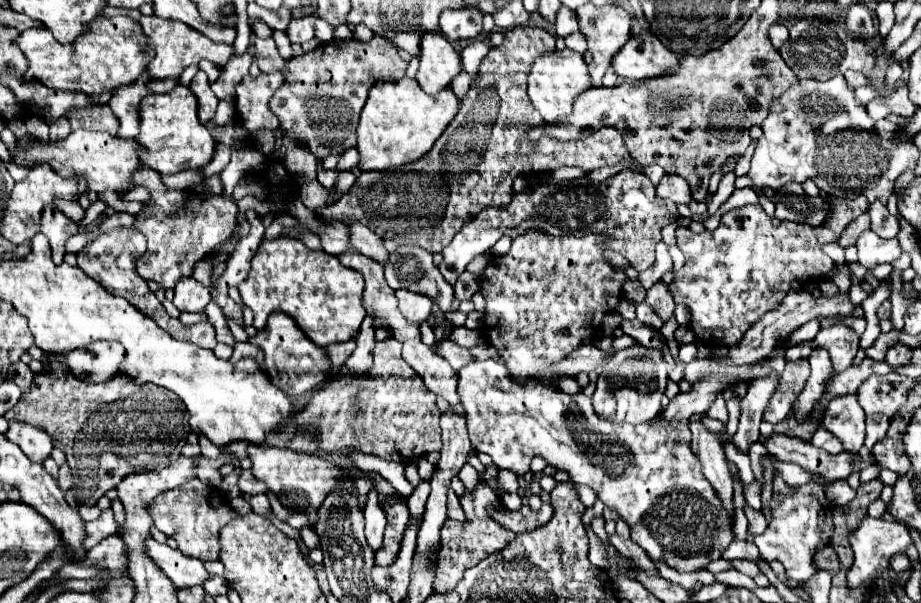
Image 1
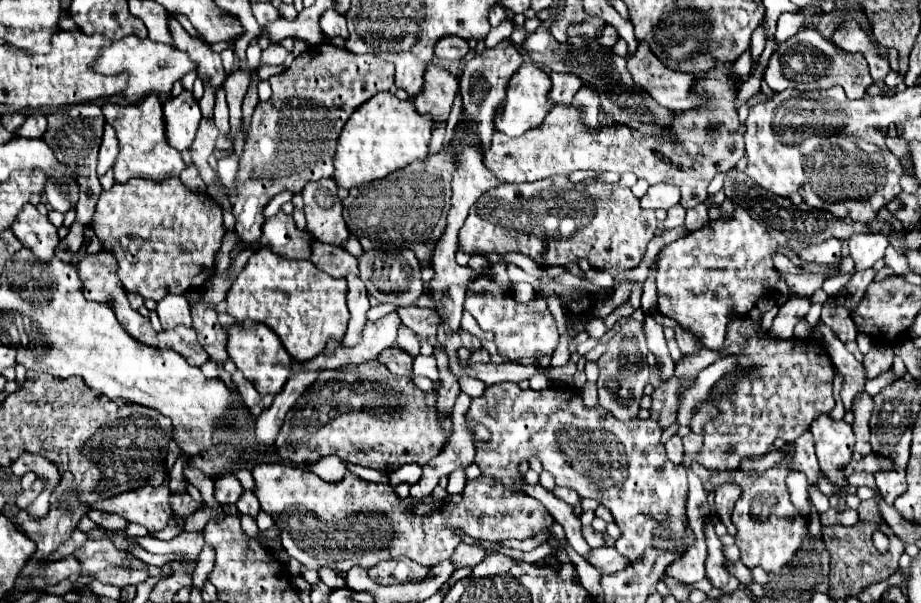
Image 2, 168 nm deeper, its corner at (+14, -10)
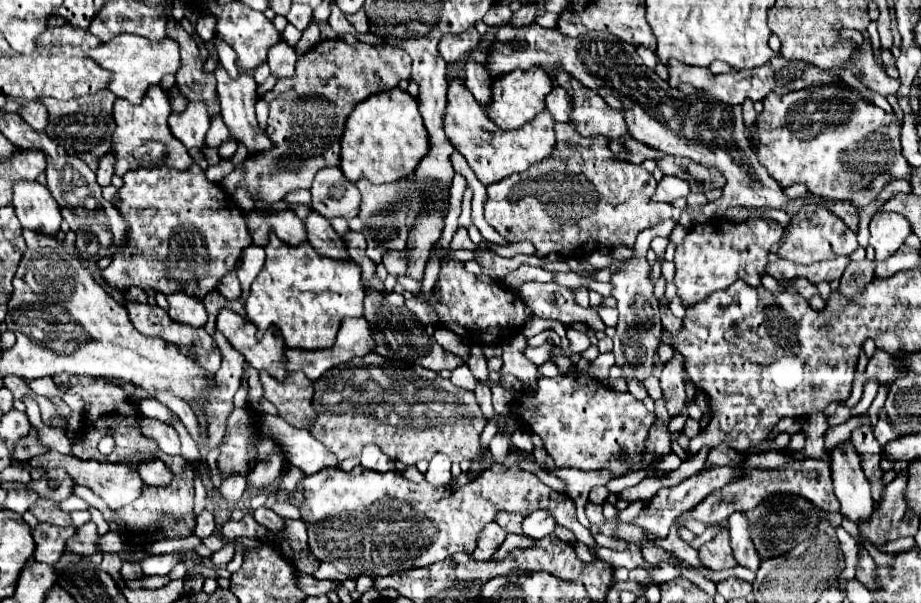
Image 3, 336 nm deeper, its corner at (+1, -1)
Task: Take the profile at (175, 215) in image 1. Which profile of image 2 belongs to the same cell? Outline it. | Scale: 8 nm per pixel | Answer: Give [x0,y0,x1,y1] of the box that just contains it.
[91,178,225,302]

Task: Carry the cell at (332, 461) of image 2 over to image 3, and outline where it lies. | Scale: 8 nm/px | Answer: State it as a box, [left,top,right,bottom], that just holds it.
[262,415,338,475]

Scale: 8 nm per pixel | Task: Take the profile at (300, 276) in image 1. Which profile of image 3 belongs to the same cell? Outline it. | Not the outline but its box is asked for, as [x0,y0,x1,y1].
[246,233,364,349]

